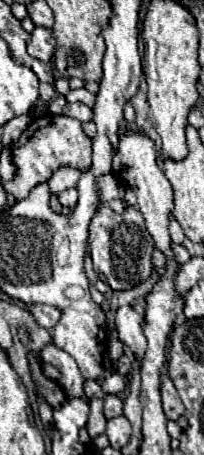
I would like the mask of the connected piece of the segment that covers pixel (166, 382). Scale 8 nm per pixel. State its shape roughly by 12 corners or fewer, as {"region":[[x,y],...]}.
{"region":[[161,373],[163,411],[177,421],[183,415],[181,399],[167,373]]}

